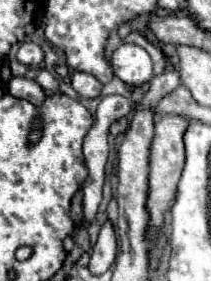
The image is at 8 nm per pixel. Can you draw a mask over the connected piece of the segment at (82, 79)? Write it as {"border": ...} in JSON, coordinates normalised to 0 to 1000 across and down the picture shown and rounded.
{"border":[[[374,253],[336,260],[336,302],[346,302],[346,317],[355,317],[384,345],[412,345],[412,352],[469,345],[469,338],[479,338],[479,317],[488,317],[488,302],[479,302],[441,267],[422,267],[422,260],[374,260]]]}

